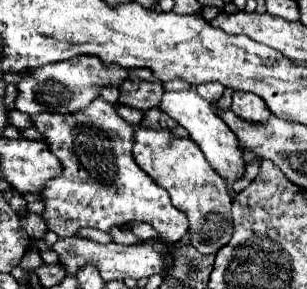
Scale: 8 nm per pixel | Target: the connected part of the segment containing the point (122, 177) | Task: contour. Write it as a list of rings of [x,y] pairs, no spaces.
[[[95,98],[83,112],[71,112],[67,116],[43,112],[31,116],[31,124],[63,164],[63,172],[47,182],[41,192],[45,206],[43,220],[49,232],[67,238],[75,236],[81,228],[109,232],[113,226],[147,222],[167,244],[187,234],[187,216],[183,216],[183,212],[171,204],[169,194],[135,164],[131,154],[131,136],[135,128],[115,112],[113,104]]]

